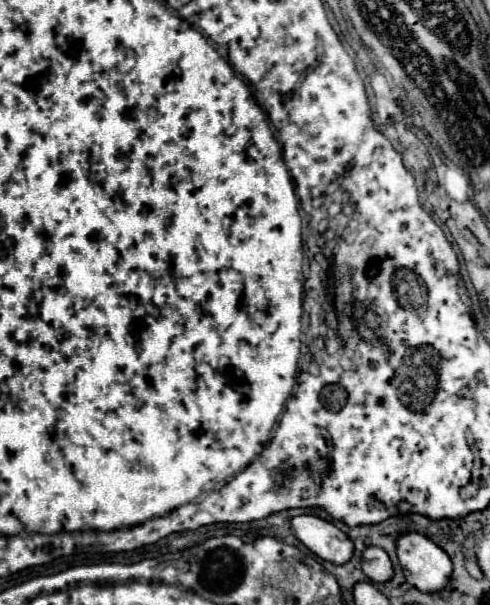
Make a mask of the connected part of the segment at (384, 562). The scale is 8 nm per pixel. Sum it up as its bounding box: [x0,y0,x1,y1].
[361,546,393,582]

